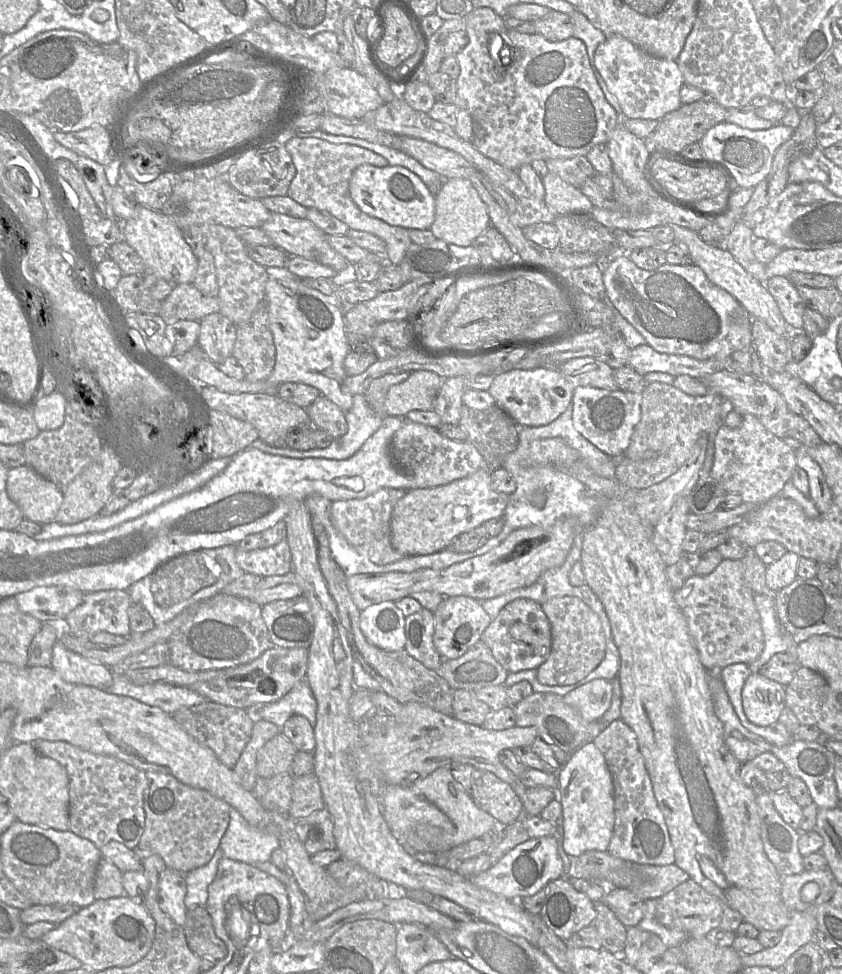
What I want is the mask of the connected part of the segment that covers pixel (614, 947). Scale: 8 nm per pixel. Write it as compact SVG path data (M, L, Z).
M603 901L594 902L594 908L597 915L593 925L599 933L602 948L613 954L621 954L625 947L627 927Z

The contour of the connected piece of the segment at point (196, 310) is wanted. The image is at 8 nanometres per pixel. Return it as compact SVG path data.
M192 283L175 285L162 301L159 316L167 324L178 320L200 321L205 316L219 312L217 296L203 295Z

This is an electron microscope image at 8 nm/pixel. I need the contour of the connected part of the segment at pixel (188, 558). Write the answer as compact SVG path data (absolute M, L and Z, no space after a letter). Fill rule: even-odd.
M196 550L180 554L158 566L152 573L150 590L159 606L169 607L215 582L215 576Z

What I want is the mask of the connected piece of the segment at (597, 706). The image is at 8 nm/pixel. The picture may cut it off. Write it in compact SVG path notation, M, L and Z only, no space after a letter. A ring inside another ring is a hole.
M597 678L563 696L564 701L575 708L587 722L598 721L611 706L612 681Z

